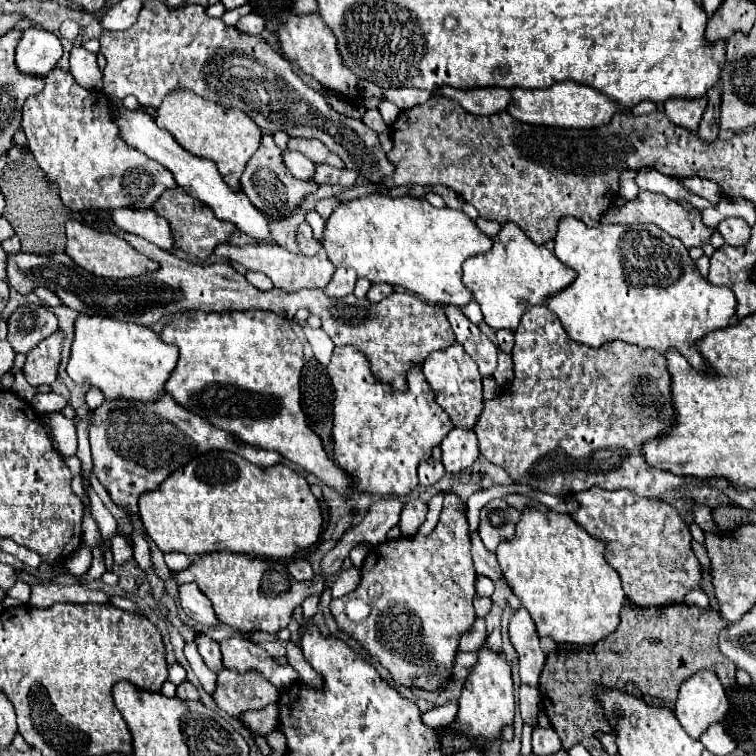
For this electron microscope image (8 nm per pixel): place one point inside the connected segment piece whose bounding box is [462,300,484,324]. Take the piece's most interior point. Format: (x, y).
(472, 310)

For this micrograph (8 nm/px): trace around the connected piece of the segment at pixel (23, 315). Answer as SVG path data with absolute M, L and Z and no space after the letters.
M22 304L8 320L8 342L14 352L26 354L54 330L58 330L58 318L52 312L44 306L38 306L38 310L32 312L30 304Z

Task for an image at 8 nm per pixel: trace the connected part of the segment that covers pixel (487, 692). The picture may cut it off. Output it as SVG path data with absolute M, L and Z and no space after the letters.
M484 642L484 646L476 652L476 662L470 668L470 674L464 682L460 694L460 708L454 720L454 730L494 740L500 736L504 724L512 724L512 718L514 718L514 688L510 664L504 652L496 652L488 646L488 642Z

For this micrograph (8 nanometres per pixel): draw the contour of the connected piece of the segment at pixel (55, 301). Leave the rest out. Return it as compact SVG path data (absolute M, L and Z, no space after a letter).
M34 288L34 294L44 302L44 304L48 304L48 306L60 306L62 302L60 302L60 298L52 292L52 290L48 290L48 288Z

